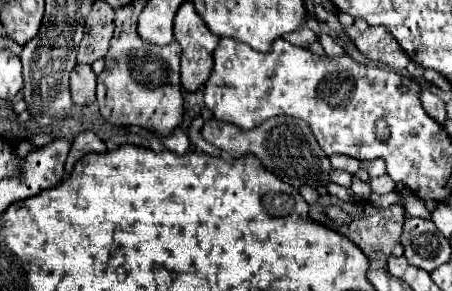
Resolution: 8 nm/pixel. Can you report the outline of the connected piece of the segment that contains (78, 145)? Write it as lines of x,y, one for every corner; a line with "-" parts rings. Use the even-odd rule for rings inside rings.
82,132
76,136
66,160
66,172
72,172
72,166
76,164
76,160
88,152
106,152
106,144
94,132

